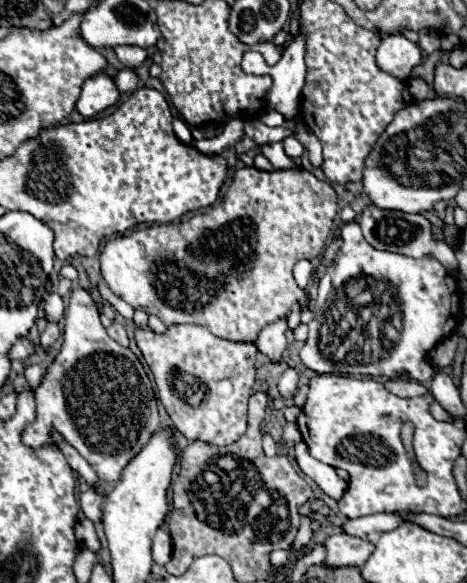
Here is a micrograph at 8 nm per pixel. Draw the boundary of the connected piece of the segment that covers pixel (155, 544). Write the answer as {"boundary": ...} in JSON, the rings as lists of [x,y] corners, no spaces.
{"boundary":[[[160,528],[160,530],[156,532],[154,540],[152,540],[152,558],[154,558],[156,564],[164,566],[164,564],[168,564],[170,556],[172,556],[172,538],[170,538],[168,532],[164,532],[164,530]]]}

